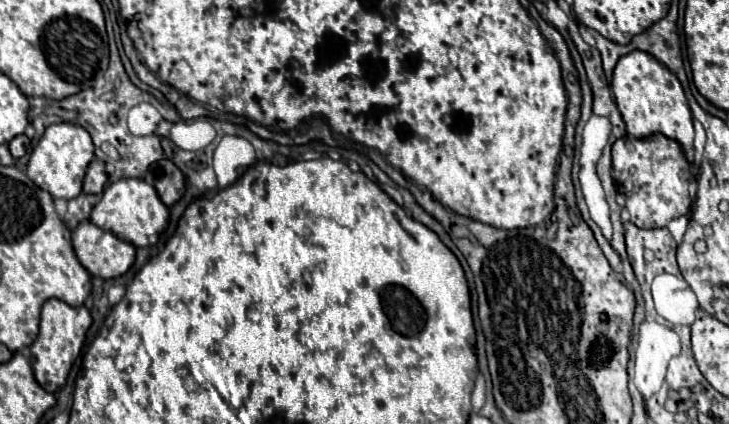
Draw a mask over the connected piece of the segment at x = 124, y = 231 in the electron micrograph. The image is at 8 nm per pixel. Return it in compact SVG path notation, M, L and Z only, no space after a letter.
M119 179L103 191L101 201L91 211L91 221L101 229L113 231L135 247L149 247L155 245L161 239L161 233L167 229L169 209L159 199L155 187L145 183L143 179Z

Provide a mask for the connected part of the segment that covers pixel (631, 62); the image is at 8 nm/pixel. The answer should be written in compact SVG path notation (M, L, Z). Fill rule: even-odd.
M633 51L619 59L619 63L613 71L611 91L615 97L617 109L625 121L629 137L649 139L653 135L665 135L667 139L679 143L679 147L683 149L689 163L695 161L693 115L687 105L687 97L681 89L679 79L669 69L665 69L651 55L647 55L643 51Z

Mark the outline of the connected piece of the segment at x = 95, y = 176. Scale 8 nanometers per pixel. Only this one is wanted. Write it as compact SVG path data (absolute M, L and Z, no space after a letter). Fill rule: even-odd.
M93 159L87 169L87 175L85 175L83 193L85 195L99 195L105 189L107 181L109 181L109 177L105 171L105 163L101 159Z

